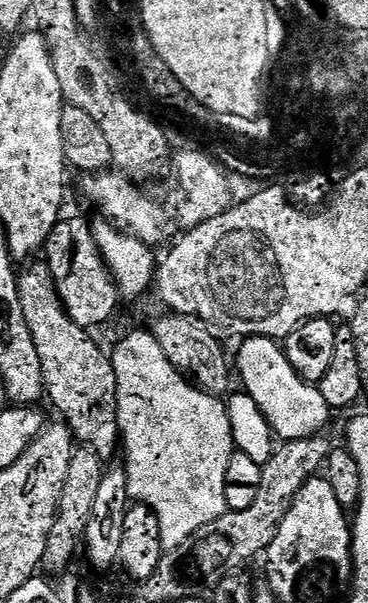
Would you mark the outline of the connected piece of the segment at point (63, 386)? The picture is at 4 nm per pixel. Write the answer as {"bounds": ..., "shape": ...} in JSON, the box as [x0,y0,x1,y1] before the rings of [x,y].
{"bounds":[17,262,120,461],"shape":[[[45,262],[33,263],[17,272],[18,292],[24,321],[28,321],[28,329],[32,331],[32,345],[36,345],[36,353],[40,355],[48,403],[50,399],[51,405],[63,415],[59,416],[79,444],[88,445],[103,461],[113,460],[114,450],[120,447],[120,432],[116,373],[111,356],[94,344],[90,336],[93,334],[87,328],[70,319]]]}

